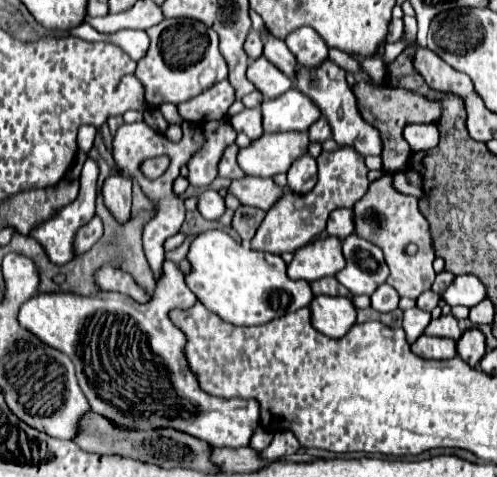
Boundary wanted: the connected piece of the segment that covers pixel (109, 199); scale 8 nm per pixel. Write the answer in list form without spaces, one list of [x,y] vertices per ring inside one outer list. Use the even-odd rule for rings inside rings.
[[[119,174],[107,178],[101,188],[101,196],[113,218],[119,224],[125,224],[131,212],[131,180]]]

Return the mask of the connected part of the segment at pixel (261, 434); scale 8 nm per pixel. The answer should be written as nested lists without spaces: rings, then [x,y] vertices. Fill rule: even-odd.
[[[259,426],[259,428],[255,430],[249,446],[261,452],[261,450],[265,450],[265,448],[271,444],[271,440],[273,440],[273,432],[269,432],[269,430],[265,430],[263,426]]]

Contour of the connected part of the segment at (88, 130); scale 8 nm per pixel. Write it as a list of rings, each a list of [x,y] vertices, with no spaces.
[[[81,126],[77,134],[77,144],[81,152],[89,152],[93,148],[93,140],[95,140],[97,128],[95,126]]]

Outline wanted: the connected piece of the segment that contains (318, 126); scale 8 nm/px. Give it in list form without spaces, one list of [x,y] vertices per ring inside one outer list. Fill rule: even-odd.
[[[321,116],[311,128],[309,128],[309,138],[313,140],[313,142],[323,142],[325,138],[329,138],[331,136],[331,126],[329,126],[329,122]]]

